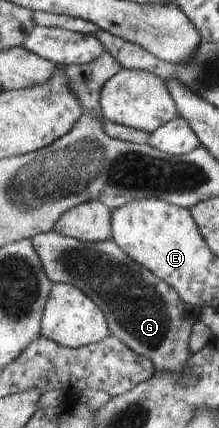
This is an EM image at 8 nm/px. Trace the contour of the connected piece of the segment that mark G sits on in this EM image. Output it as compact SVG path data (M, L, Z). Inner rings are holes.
M53 230L32 237L51 281L76 285L83 290L102 310L107 318L110 332L139 354L151 358L157 372L182 372L193 355L190 353L189 340L193 326L198 321L203 309L188 304L180 293L163 278L153 273L147 266L135 261L112 239L104 242L82 242Z

